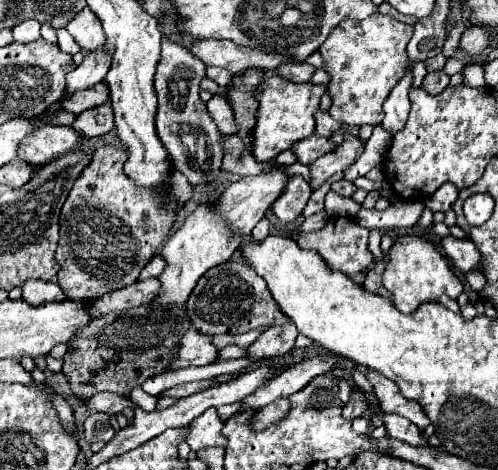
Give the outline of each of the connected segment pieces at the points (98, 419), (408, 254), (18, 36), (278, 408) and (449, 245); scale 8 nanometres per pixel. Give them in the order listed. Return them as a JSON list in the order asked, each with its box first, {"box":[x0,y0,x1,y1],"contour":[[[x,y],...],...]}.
[{"box":[82,412,114,444],"contour":[[[96,412],[92,416],[86,418],[84,422],[84,434],[82,434],[84,440],[88,440],[90,444],[92,442],[108,442],[114,438],[114,428],[110,424],[110,416],[104,414],[104,412]]]},{"box":[382,236,464,314],"contour":[[[402,236],[392,244],[388,252],[388,266],[382,274],[382,282],[384,288],[392,294],[396,310],[400,310],[402,314],[412,314],[422,302],[434,302],[442,294],[458,298],[458,294],[464,290],[462,280],[454,274],[448,260],[428,238],[422,236]]]},{"box":[12,18,40,44],"contour":[[[34,18],[26,20],[20,26],[14,26],[12,32],[14,32],[14,40],[16,42],[22,42],[22,44],[32,42],[32,40],[36,40],[40,36],[40,22],[34,20]]]},{"box":[252,398,290,430],"contour":[[[278,398],[278,400],[270,402],[268,406],[260,408],[252,416],[252,430],[266,430],[266,426],[272,426],[274,422],[280,422],[282,418],[286,418],[288,412],[290,412],[290,400]]]},{"box":[442,236,482,272],"contour":[[[446,236],[442,238],[442,248],[460,272],[482,272],[482,254],[476,250],[476,244],[472,240],[458,240],[454,236]]]}]

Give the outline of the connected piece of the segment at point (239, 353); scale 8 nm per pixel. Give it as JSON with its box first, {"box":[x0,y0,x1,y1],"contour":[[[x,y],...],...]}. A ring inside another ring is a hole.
{"box":[218,346,247,360],"contour":[[[226,346],[220,350],[220,358],[218,360],[228,360],[228,358],[242,358],[245,357],[247,348],[240,348],[240,346]]]}

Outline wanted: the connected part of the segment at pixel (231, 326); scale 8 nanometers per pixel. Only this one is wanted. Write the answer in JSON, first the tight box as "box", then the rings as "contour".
{"box":[186,262,288,336],"contour":[[[224,262],[210,268],[192,290],[186,302],[192,326],[206,336],[214,334],[242,334],[264,324],[284,324],[288,318],[274,302],[264,278],[244,262]]]}

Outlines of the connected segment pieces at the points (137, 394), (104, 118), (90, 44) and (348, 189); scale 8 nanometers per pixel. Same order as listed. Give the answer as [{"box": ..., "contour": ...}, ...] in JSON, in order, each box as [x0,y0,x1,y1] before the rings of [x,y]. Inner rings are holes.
[{"box":[132,386,158,412],"contour":[[[140,386],[132,390],[132,398],[134,398],[134,402],[138,402],[138,406],[140,406],[144,412],[152,412],[152,410],[156,408],[156,404],[158,404],[158,398],[146,394]]]},{"box":[70,102,114,138],"contour":[[[104,102],[102,106],[96,106],[78,114],[70,126],[74,126],[74,130],[82,134],[82,138],[108,134],[114,128],[114,110],[110,102]]]},{"box":[66,6,106,50],"contour":[[[88,6],[74,16],[74,20],[66,26],[66,30],[74,36],[76,44],[84,50],[94,50],[106,44],[102,24],[98,22],[98,16],[94,16],[94,12]]]},{"box":[332,180,356,196],"contour":[[[338,180],[338,182],[332,182],[332,190],[340,196],[352,196],[356,192],[356,186],[348,180]]]}]

